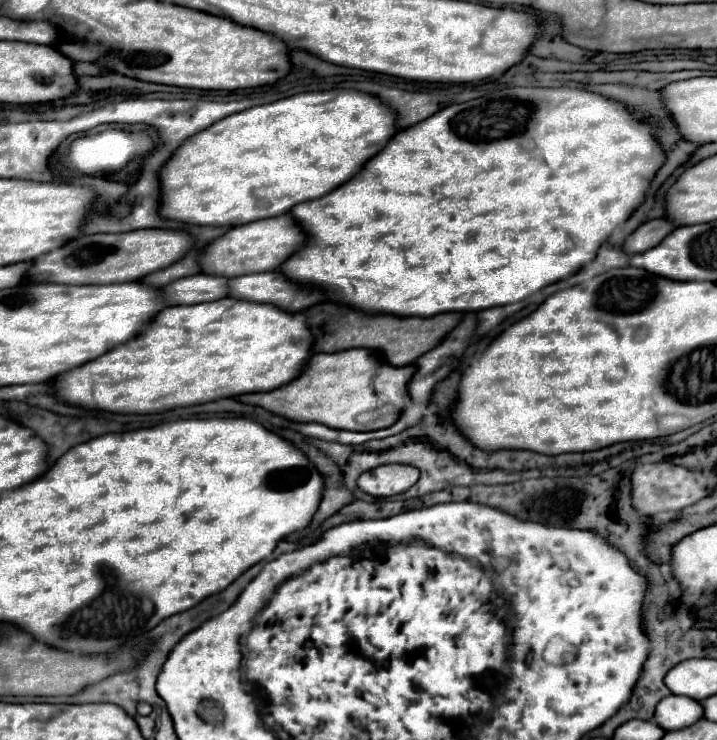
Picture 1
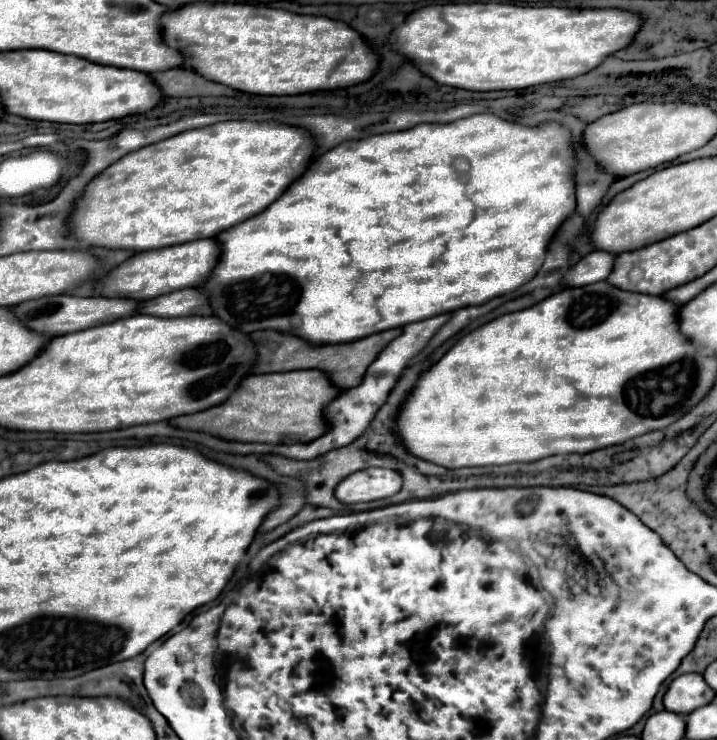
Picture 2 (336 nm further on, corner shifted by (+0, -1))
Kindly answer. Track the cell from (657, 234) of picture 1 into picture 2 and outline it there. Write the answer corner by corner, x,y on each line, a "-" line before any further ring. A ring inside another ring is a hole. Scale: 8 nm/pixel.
604,251
588,253
574,267
570,267
570,271
566,273
562,281
562,287
564,289
582,287
582,285
590,285
590,283
598,283
606,279
612,271
612,261
614,261
614,255
610,253
604,253

